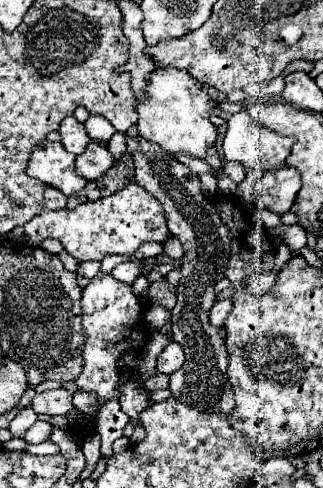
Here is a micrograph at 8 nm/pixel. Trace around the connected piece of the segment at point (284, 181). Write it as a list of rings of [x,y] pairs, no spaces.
[[[288,164],[264,172],[258,184],[258,194],[262,202],[274,214],[288,212],[290,206],[294,204],[298,190],[300,190],[300,174]]]

